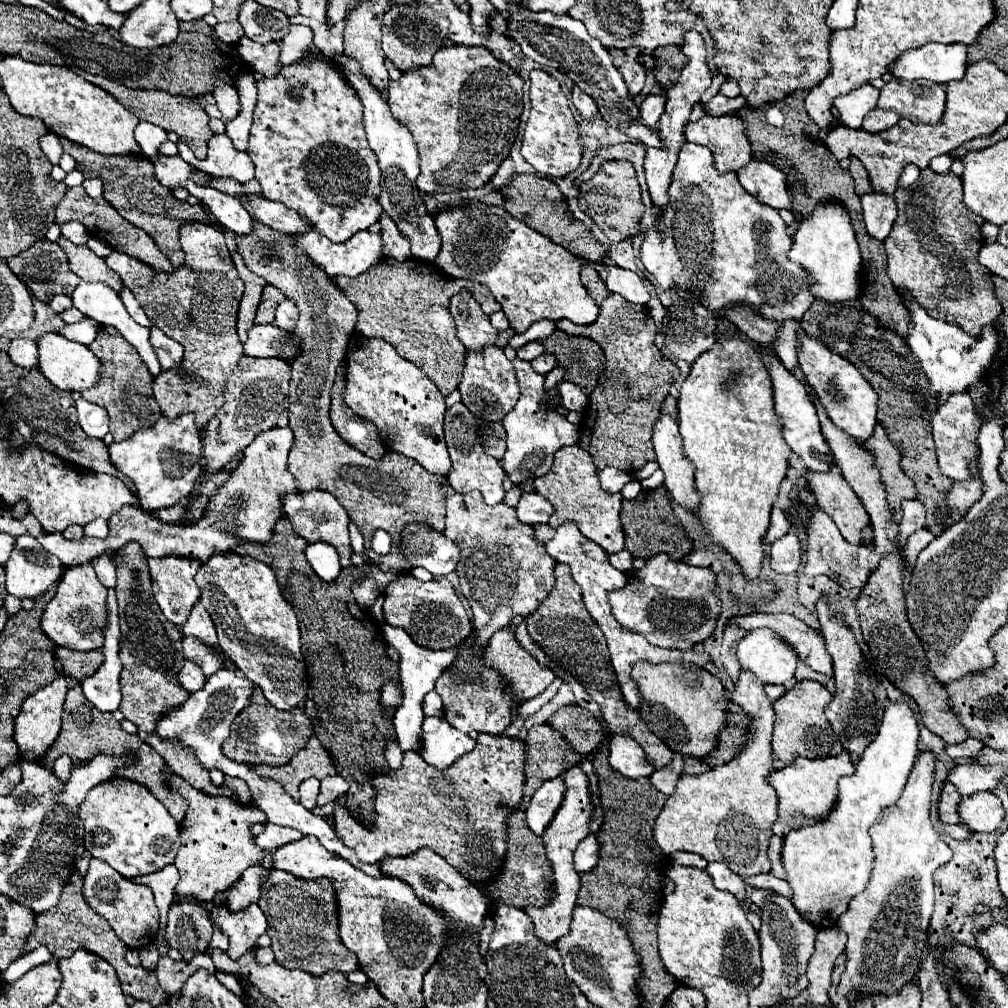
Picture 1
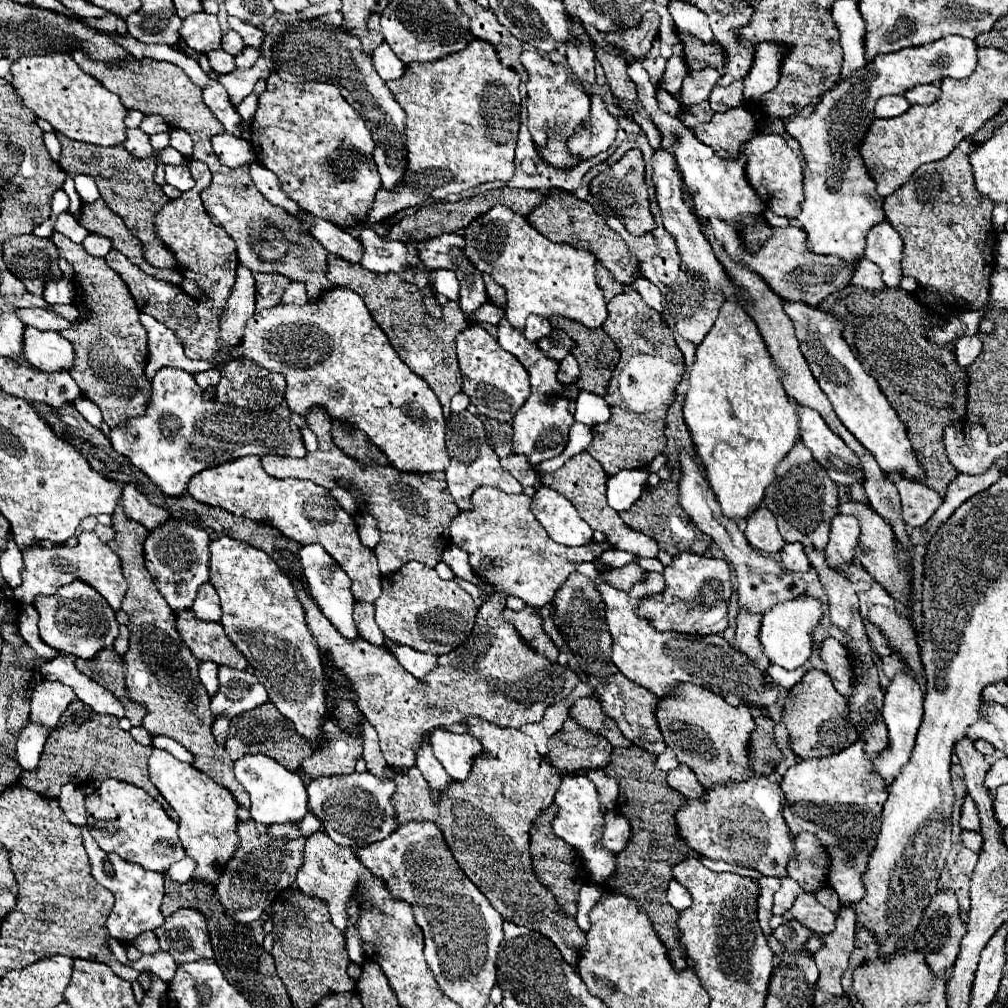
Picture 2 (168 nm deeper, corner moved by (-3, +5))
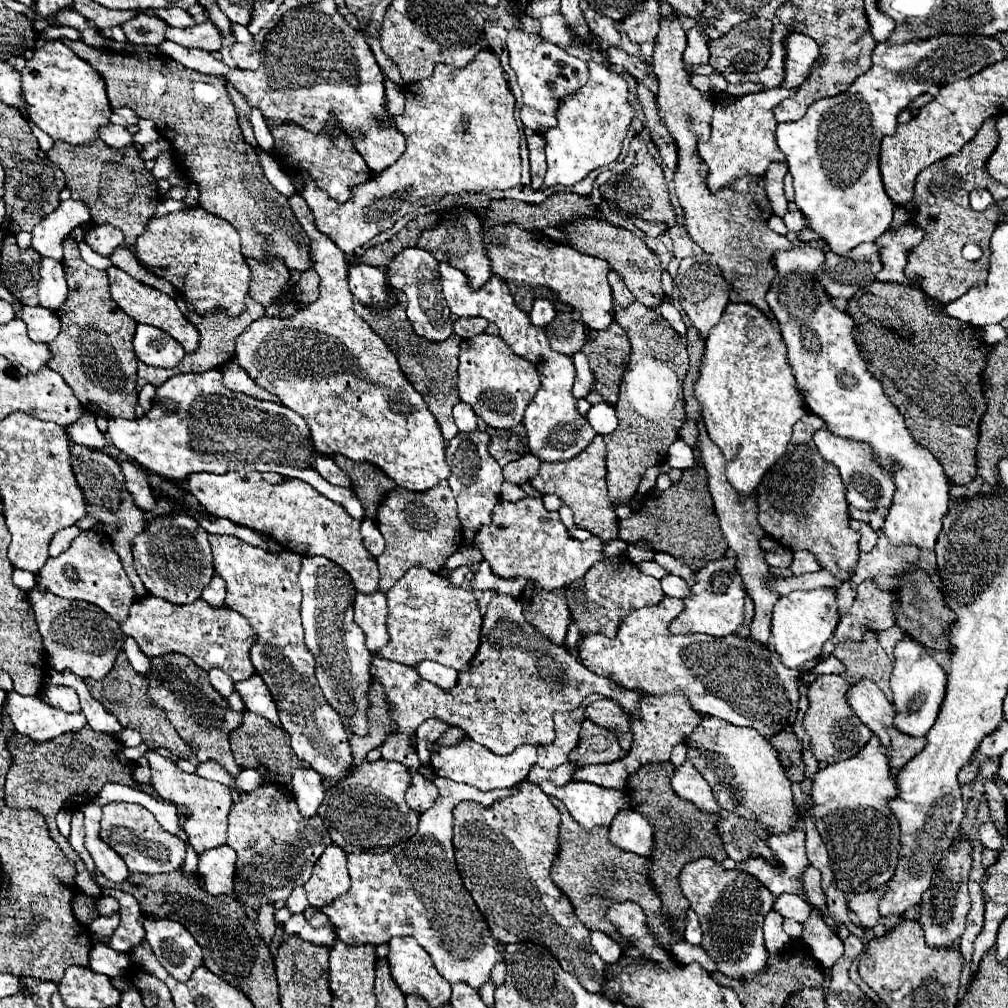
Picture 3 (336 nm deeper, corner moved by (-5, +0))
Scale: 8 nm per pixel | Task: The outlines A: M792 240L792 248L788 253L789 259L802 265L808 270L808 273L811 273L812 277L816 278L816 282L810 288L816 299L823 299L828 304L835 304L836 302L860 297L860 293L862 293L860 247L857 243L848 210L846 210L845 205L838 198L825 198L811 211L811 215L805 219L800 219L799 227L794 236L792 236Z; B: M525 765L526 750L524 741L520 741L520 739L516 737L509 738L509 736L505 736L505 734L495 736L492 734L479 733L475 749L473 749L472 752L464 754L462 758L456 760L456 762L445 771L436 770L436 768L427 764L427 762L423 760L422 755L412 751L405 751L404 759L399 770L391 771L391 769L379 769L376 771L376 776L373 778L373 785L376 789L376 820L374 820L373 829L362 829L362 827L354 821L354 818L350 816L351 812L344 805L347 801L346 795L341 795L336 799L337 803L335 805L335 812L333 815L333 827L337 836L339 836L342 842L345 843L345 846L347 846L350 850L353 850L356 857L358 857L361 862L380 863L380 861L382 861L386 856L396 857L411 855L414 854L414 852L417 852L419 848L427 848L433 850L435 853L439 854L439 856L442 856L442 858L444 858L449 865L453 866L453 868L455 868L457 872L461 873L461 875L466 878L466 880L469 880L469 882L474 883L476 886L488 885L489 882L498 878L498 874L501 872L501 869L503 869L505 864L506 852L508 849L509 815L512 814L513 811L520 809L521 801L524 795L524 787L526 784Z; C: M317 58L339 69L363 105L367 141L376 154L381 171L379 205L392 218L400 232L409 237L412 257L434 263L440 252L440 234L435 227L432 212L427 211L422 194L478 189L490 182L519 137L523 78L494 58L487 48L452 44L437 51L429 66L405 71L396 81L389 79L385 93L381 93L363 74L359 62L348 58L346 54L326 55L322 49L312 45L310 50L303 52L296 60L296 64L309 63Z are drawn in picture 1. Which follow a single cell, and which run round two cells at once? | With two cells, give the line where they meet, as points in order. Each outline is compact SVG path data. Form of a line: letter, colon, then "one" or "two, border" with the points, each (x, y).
A: one
B: one
C: two, border (385, 93), (391, 112), (413, 138), (419, 162), (415, 184), (421, 194)

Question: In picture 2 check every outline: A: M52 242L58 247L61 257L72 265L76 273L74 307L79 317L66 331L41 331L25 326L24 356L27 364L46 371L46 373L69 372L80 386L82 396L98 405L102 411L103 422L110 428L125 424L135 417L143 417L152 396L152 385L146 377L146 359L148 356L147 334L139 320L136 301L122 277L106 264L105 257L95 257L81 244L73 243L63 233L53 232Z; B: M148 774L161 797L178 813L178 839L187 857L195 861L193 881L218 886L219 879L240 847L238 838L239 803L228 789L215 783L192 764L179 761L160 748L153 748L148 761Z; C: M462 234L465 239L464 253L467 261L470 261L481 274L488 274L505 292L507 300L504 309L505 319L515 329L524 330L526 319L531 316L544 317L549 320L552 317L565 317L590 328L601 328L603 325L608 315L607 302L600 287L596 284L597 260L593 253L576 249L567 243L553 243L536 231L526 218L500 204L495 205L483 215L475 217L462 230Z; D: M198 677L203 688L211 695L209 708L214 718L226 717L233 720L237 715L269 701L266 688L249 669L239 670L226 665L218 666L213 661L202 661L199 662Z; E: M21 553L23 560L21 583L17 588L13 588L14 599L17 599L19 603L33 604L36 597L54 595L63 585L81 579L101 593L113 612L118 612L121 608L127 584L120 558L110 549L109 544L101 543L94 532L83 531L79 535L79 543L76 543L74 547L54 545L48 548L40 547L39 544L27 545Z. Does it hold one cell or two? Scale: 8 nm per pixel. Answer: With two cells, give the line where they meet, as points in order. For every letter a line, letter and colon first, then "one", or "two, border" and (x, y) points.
A: two, border (61, 332), (69, 340), (76, 352), (76, 358), (69, 371)
B: one
C: one
D: two, border (219, 666), (217, 669), (218, 686), (211, 695)
E: one

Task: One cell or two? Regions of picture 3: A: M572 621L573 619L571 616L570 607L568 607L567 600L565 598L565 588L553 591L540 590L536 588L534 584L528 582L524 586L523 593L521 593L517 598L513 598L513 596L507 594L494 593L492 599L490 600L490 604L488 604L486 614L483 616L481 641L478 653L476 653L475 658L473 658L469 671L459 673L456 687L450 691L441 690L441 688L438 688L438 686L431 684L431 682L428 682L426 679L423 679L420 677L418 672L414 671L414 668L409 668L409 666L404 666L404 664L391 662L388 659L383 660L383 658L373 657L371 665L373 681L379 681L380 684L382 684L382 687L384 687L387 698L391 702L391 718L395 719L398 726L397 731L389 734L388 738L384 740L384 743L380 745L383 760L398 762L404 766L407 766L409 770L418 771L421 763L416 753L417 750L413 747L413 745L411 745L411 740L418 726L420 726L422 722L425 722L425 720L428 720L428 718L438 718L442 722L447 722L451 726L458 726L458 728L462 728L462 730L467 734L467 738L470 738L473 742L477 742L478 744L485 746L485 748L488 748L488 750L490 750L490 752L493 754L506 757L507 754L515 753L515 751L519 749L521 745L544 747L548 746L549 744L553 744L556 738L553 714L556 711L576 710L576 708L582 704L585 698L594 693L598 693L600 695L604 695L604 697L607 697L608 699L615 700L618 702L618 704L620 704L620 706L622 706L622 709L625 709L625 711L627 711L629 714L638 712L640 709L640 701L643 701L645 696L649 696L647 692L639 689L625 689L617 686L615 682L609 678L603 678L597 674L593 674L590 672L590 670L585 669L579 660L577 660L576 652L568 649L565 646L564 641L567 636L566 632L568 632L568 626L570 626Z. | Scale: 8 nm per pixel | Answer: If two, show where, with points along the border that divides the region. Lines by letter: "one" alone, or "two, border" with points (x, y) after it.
A: two, border (519, 597), (523, 614), (546, 637), (559, 645), (564, 645)

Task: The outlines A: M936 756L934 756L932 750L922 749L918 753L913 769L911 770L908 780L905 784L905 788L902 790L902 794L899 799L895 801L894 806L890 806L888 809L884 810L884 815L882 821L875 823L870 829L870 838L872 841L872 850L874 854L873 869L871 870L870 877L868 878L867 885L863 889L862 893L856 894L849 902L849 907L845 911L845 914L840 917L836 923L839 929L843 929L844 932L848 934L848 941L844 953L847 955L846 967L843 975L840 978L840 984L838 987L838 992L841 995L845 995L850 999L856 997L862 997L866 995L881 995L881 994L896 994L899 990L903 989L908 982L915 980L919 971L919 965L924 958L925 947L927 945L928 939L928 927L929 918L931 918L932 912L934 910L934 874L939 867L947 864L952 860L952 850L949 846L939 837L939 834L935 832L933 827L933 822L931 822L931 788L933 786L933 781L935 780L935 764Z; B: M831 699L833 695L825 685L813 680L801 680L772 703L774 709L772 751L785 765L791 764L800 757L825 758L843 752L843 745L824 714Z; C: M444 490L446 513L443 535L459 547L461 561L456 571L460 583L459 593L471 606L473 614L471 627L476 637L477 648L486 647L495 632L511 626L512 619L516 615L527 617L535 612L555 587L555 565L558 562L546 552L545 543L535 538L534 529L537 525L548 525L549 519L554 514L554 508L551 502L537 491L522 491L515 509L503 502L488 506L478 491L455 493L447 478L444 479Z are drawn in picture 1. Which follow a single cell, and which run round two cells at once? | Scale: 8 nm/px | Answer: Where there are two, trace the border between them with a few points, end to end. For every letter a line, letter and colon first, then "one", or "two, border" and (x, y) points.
A: one
B: one
C: two, border (516, 509), (516, 517), (524, 523), (533, 526)

